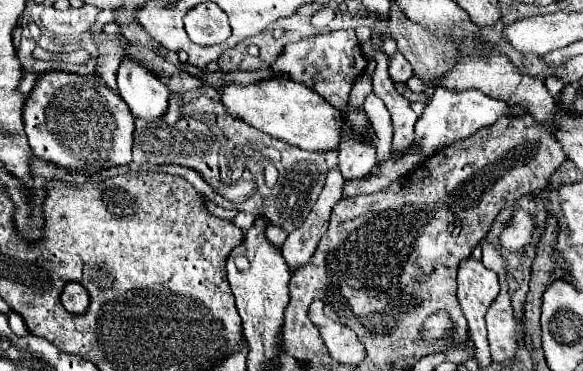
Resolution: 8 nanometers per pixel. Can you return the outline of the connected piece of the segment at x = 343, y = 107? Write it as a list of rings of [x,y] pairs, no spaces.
[[[333,30],[327,34],[309,36],[295,44],[287,44],[279,54],[279,58],[273,62],[273,70],[283,70],[295,82],[303,82],[307,88],[313,88],[341,112],[349,110],[347,106],[349,92],[353,88],[355,78],[361,72],[365,72],[365,66],[367,60],[357,44],[355,30]]]

